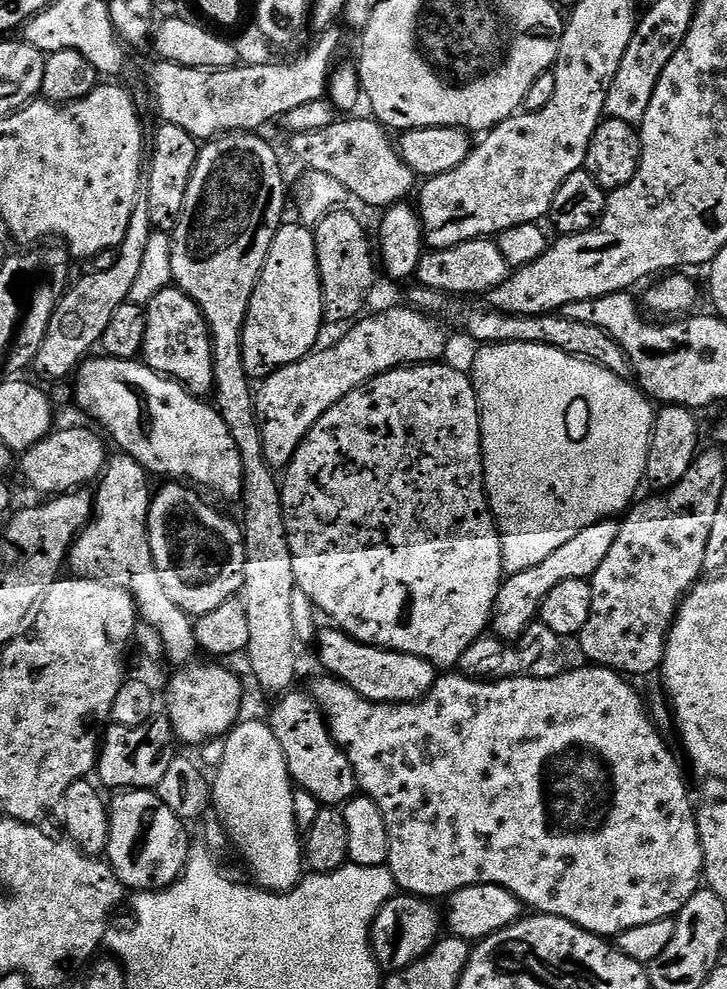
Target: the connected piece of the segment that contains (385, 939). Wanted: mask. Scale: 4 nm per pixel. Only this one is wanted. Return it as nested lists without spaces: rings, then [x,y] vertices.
[[[397,894],[388,900],[372,924],[372,952],[385,973],[406,970],[416,960],[431,952],[442,936],[442,916],[436,913],[431,899]]]

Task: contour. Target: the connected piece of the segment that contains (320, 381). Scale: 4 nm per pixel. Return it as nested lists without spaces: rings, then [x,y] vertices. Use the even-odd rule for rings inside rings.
[[[411,306],[403,307],[357,319],[333,348],[325,352],[313,350],[300,361],[264,377],[255,393],[256,415],[260,418],[262,450],[272,469],[287,469],[318,418],[367,380],[401,366],[430,364],[443,357],[440,355],[448,348],[445,325],[431,314],[417,312]]]

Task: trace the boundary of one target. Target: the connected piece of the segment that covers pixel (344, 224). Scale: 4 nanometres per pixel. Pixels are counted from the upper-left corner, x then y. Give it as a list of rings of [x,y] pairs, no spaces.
[[[347,207],[339,208],[336,212],[326,214],[326,218],[322,218],[322,222],[314,226],[317,266],[324,299],[324,319],[329,325],[347,325],[365,311],[364,303],[376,284],[376,272],[378,274],[378,260],[374,255],[373,241],[372,244],[368,241],[368,232],[364,229],[363,222],[348,211]]]

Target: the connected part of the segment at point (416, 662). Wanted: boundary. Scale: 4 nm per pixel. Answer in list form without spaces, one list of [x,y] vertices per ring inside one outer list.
[[[327,626],[316,640],[316,656],[325,673],[345,680],[351,688],[358,690],[362,698],[379,704],[413,704],[421,700],[434,686],[438,669],[429,660],[411,656],[405,652],[391,652],[389,648],[376,648],[361,640],[347,636],[335,626]]]

